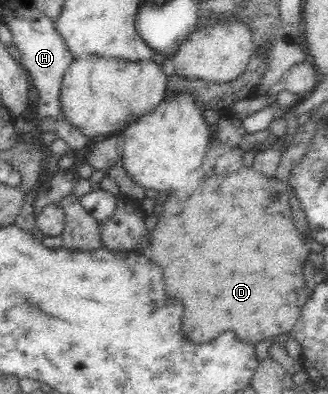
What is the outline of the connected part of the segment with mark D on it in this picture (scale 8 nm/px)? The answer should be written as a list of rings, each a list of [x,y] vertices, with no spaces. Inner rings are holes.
[[[252,167],[225,176],[204,176],[202,180],[195,194],[186,199],[169,195],[148,245],[153,252],[151,260],[163,268],[167,296],[181,300],[185,306],[185,314],[181,318],[183,336],[197,344],[209,342],[225,330],[233,330],[239,340],[253,346],[271,338],[284,339],[301,316],[303,305],[310,296],[303,278],[303,264],[308,259],[307,248],[302,234],[297,232],[293,224],[286,181],[276,177],[263,178]],[[261,306],[281,306],[283,322],[277,324],[275,320],[257,320],[255,310]]]

